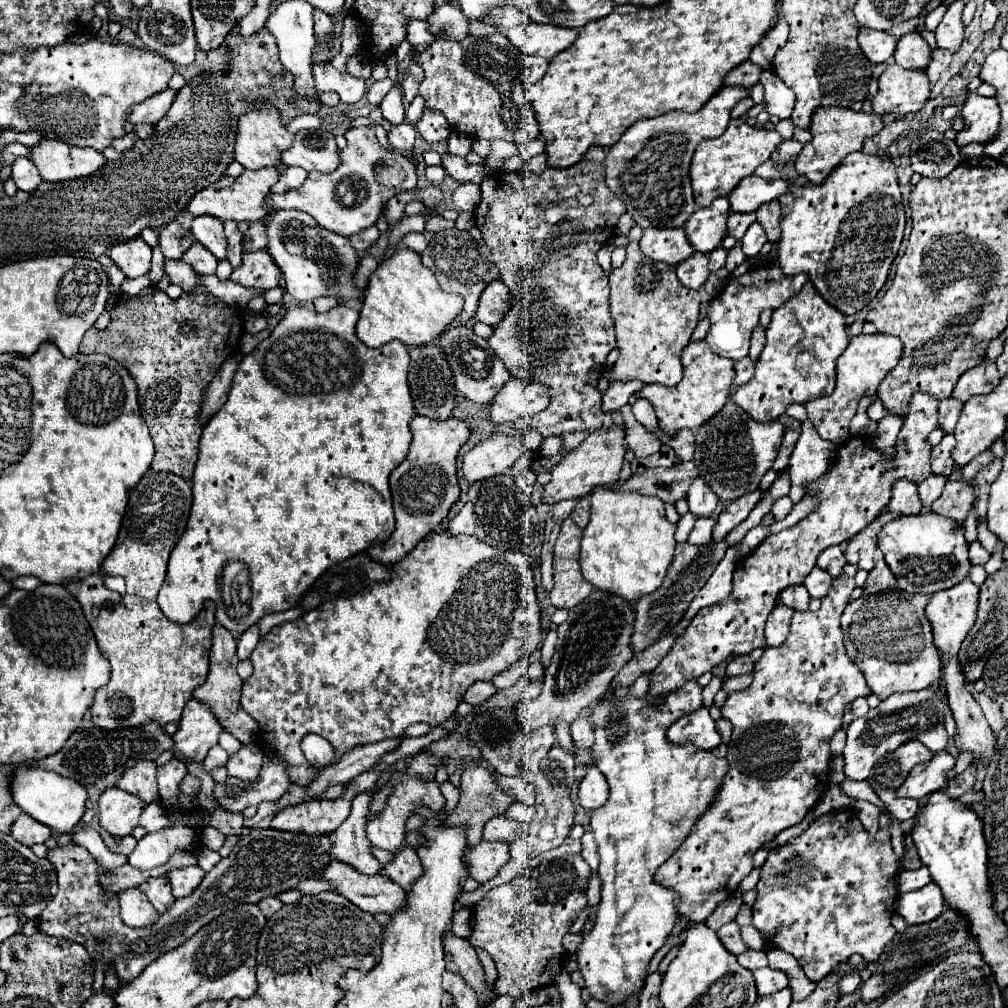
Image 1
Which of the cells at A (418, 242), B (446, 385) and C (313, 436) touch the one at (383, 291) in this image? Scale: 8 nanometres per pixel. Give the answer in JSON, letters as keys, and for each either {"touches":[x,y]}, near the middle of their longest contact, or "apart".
{"A":{"touches":[411,249]},"B":{"touches":[421,345]},"C":{"touches":[381,345]}}

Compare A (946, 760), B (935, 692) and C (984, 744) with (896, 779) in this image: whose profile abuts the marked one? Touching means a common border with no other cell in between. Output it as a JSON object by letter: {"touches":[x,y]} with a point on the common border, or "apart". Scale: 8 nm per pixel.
{"A":{"touches":[912,768]},"B":{"touches":[896,749]},"C":"apart"}

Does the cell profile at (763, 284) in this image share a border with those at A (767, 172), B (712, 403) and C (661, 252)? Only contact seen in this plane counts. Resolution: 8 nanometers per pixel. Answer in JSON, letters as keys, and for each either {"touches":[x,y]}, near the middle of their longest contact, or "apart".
{"A":"apart","B":{"touches":[717,353]},"C":"apart"}

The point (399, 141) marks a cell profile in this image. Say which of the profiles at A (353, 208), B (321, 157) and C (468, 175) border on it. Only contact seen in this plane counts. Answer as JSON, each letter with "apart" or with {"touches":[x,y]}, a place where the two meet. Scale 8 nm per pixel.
{"A":{"touches":[399,152]},"B":"apart","C":"apart"}

